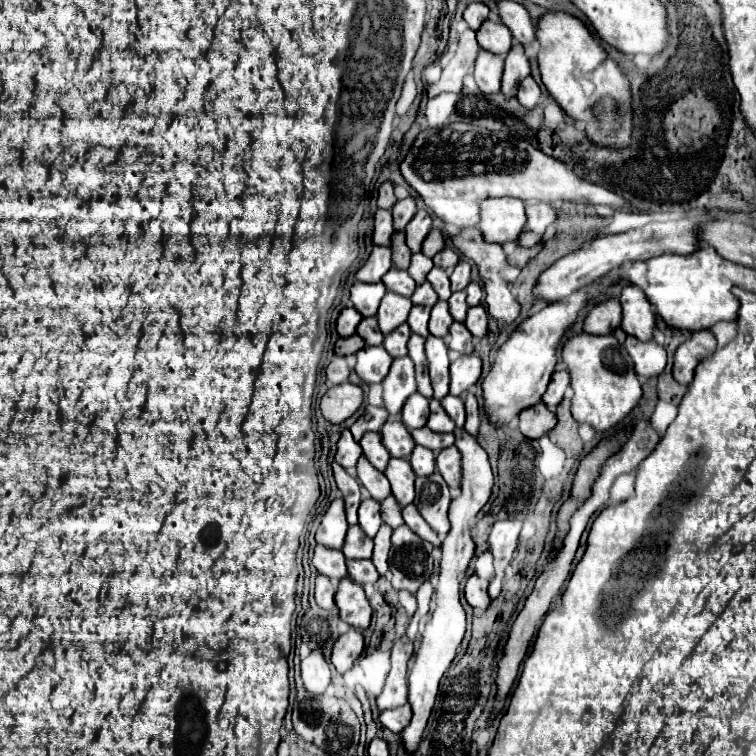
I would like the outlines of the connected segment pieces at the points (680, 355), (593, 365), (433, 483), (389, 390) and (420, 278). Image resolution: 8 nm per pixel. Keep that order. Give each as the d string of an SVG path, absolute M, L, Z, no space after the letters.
M700 330L700 332L692 332L686 342L682 342L676 350L676 360L674 360L674 378L680 384L690 384L694 378L694 370L696 366L712 356L712 352L716 350L716 338L710 330Z
M578 334L570 336L562 346L562 360L570 372L570 386L574 390L572 396L572 416L582 424L588 422L596 432L606 432L638 404L642 396L642 388L628 356L626 348L612 336L592 336Z
M434 472L432 476L416 478L416 498L414 504L424 520L432 526L434 532L446 534L450 530L448 522L448 506L450 506L450 492L444 478Z
M404 356L396 358L390 366L388 376L382 382L384 386L384 406L390 416L398 414L408 400L416 392L416 378L414 378L414 362Z
M418 252L418 254L414 254L412 256L412 264L410 264L410 268L408 268L408 274L416 280L416 284L420 286L420 284L424 284L424 280L426 280L426 274L432 270L432 260L428 258L428 256L424 256L422 252Z

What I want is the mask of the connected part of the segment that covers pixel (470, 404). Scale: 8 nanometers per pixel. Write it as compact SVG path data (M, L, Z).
M472 392L466 396L466 432L472 436L478 436L478 426L480 426L480 412L478 412L478 402Z

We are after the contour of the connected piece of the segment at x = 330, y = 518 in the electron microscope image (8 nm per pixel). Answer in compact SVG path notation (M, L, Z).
M336 498L328 506L326 514L322 516L320 528L316 532L316 542L330 546L330 548L342 548L346 530L348 530L348 522L344 516L344 502L342 502L342 498Z

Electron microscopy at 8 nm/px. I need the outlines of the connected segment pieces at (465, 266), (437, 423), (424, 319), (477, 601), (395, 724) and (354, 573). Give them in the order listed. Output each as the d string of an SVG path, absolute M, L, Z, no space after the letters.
M466 260L456 264L456 268L450 274L450 282L452 282L452 286L450 286L452 292L464 290L468 286L468 282L470 282L470 264Z
M434 398L430 400L430 418L428 418L426 426L434 432L454 432L454 424L452 424L450 416L444 412L440 402Z
M414 306L410 310L410 316L408 316L408 326L412 332L420 334L420 336L428 336L428 318L430 318L430 308L428 306Z
M472 574L466 580L464 596L472 608L488 608L490 596L488 596L488 580L480 578L478 574Z
M404 704L404 706L400 706L400 708L392 708L392 710L384 710L384 712L380 714L380 722L382 722L388 730L392 730L392 732L396 732L396 734L400 734L400 732L410 724L410 718L412 718L410 704Z
M346 560L348 564L348 576L358 584L374 584L378 580L378 572L372 564L372 560Z

